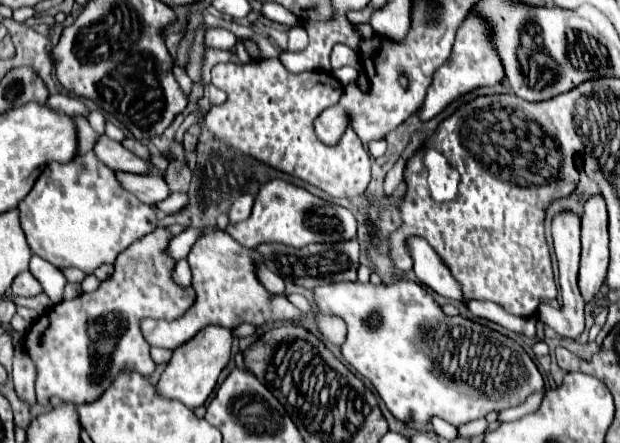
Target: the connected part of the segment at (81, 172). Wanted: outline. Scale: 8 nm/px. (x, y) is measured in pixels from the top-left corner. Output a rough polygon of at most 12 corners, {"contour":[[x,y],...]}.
{"contour":[[96,155],[18,203],[32,253],[92,273],[156,229]]}

